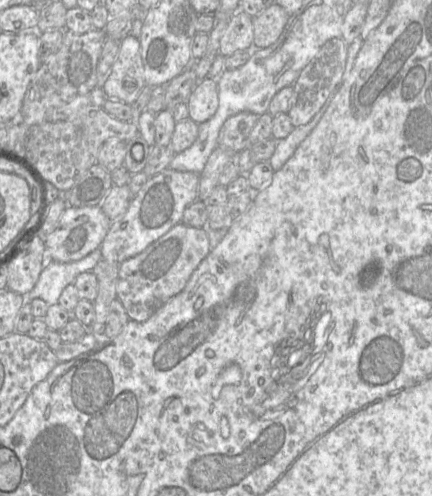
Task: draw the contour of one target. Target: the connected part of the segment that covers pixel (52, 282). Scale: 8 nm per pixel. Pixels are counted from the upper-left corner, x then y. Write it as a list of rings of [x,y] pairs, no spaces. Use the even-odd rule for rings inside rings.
[[[99,247],[77,261],[65,263],[48,261],[33,289],[25,295],[26,301],[39,298],[44,300],[49,306],[58,304],[58,299],[63,289],[74,283],[79,274],[92,271],[101,258]]]

